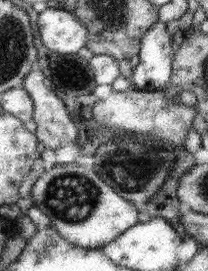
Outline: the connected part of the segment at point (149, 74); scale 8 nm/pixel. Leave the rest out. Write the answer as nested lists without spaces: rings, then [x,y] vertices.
[[[158,22],[156,26],[144,34],[139,55],[140,62],[134,74],[132,87],[143,92],[153,92],[158,89],[166,89],[173,76],[172,36],[166,30],[164,22]]]

